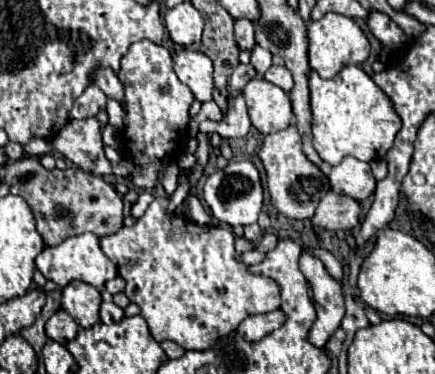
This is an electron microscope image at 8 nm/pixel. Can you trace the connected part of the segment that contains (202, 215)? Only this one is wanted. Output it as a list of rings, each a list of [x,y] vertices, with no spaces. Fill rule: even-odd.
[[[189,196],[186,200],[189,205],[188,218],[192,222],[196,222],[200,226],[206,226],[206,224],[212,223],[211,216],[196,196]]]

